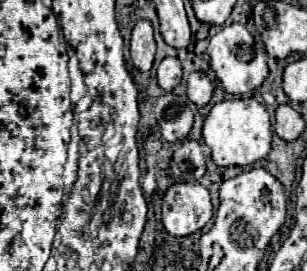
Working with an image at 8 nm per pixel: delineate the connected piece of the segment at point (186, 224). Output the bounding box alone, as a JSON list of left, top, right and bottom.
[162,184,212,236]

